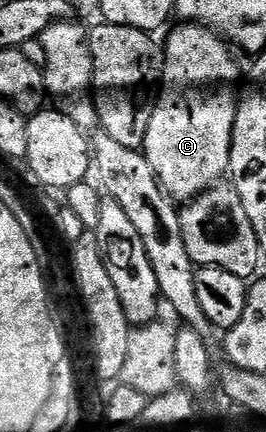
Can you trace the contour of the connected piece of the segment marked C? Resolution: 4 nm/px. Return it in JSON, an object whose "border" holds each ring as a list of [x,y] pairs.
{"border":[[[180,23],[177,26],[169,35],[164,49],[162,45],[162,88],[158,93],[156,109],[150,119],[142,151],[150,167],[154,167],[154,175],[158,175],[164,192],[177,202],[187,203],[212,188],[223,178],[220,177],[223,173],[225,176],[229,172],[232,163],[232,132],[238,104],[236,80],[240,77],[240,69],[232,58],[233,50],[229,42],[215,29],[203,23]]]}

